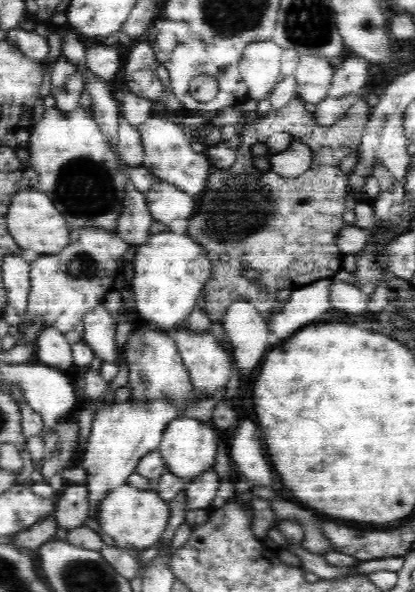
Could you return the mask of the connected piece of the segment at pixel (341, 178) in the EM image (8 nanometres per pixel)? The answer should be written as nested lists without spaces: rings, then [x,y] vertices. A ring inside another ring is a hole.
[[[299,96],[291,98],[286,105],[280,106],[278,110],[271,110],[263,118],[247,121],[239,130],[242,139],[241,146],[237,149],[236,165],[228,171],[216,171],[207,179],[205,189],[194,196],[194,215],[190,219],[188,235],[192,240],[196,239],[200,248],[206,252],[208,260],[211,261],[212,275],[205,283],[200,293],[197,307],[205,313],[214,323],[220,322],[225,311],[232,302],[246,300],[253,304],[258,313],[268,319],[268,295],[276,300],[276,293],[280,289],[290,289],[296,285],[316,282],[316,279],[330,278],[336,271],[342,269],[344,255],[337,245],[337,237],[341,227],[345,224],[342,213],[346,211],[346,195],[348,194],[349,179],[340,170],[340,161],[349,157],[352,153],[359,151],[363,130],[369,119],[368,105],[361,97],[344,114],[340,121],[328,127],[314,125],[312,113],[306,111],[306,102]],[[284,132],[291,135],[293,141],[304,143],[312,150],[313,159],[310,169],[299,177],[284,178],[270,171],[259,171],[253,164],[254,157],[251,154],[251,146],[256,143],[266,144],[268,138],[276,133]],[[244,267],[255,269],[259,280],[249,281],[244,278]]]

